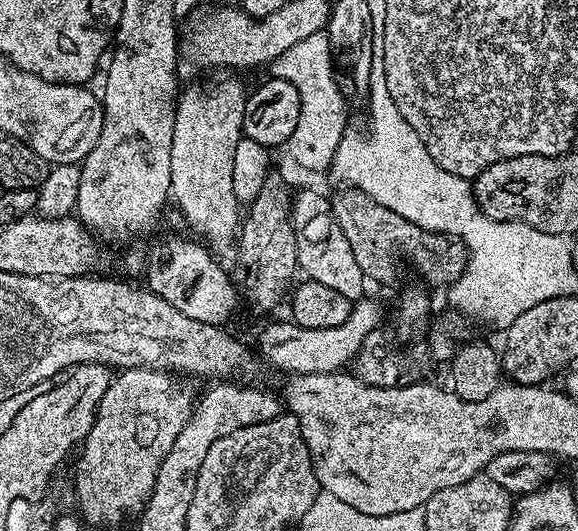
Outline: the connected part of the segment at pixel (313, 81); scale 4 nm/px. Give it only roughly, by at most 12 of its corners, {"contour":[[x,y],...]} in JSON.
{"contour":[[329,35],[270,66],[300,94],[288,151],[306,172],[329,169],[348,123]]}

